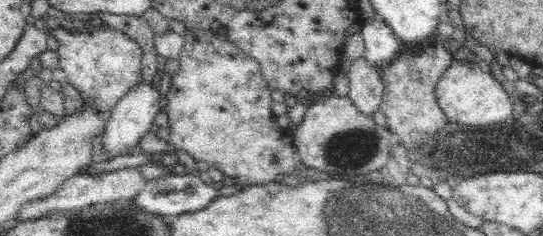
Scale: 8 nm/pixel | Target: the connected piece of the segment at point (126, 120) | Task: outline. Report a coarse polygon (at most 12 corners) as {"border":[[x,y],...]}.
{"border":[[155,83],[135,85],[100,138],[112,159],[139,149],[161,111]]}

